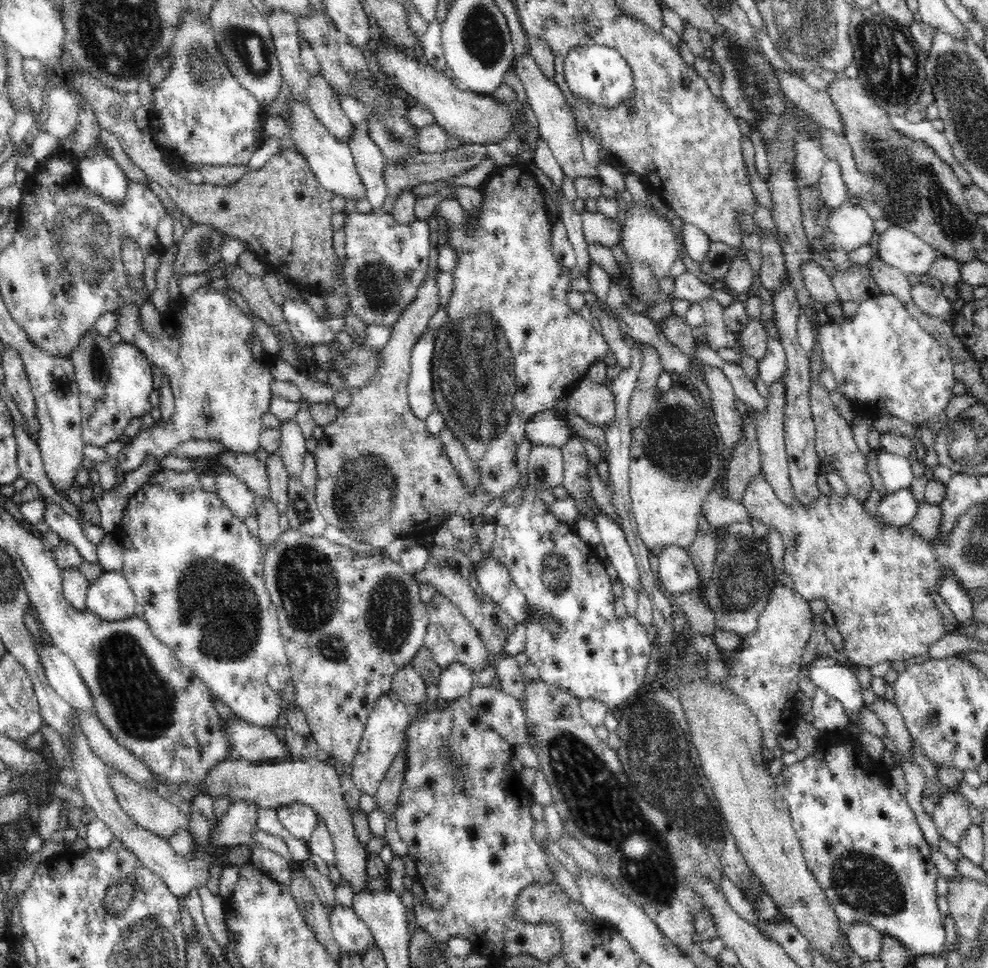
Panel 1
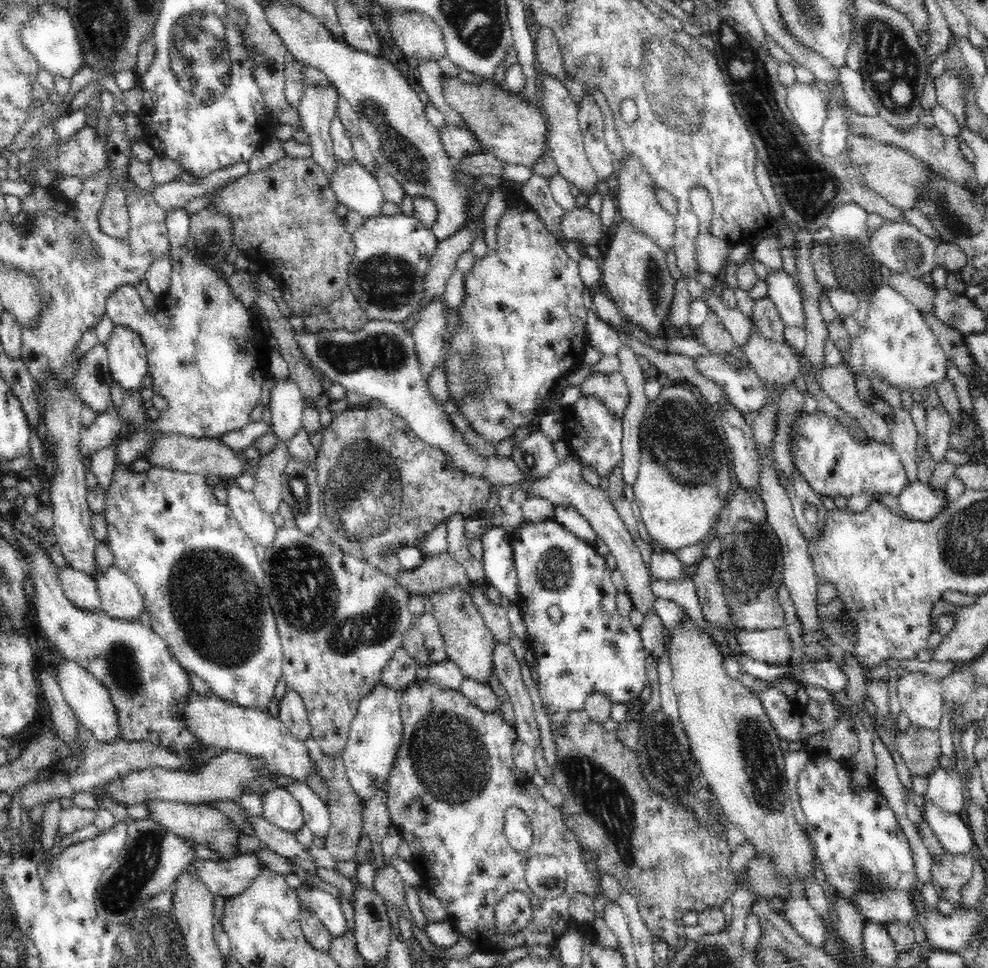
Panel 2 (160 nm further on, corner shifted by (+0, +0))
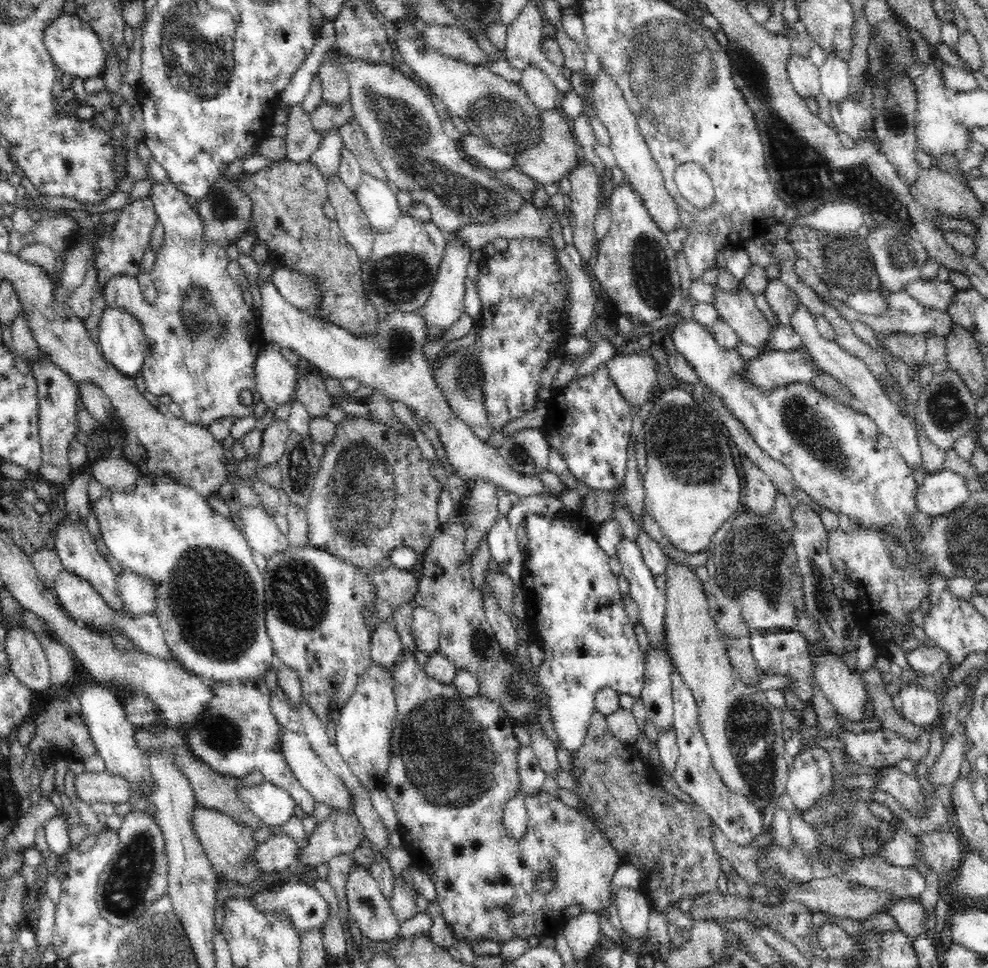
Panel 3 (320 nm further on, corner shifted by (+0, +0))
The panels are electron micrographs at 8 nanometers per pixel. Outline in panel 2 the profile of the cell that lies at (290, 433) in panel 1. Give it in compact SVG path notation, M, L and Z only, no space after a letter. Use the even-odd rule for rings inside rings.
M273 377L274 386L270 392L269 408L272 412L271 428L277 439L289 443L292 435L303 426L303 403L299 386L291 379Z

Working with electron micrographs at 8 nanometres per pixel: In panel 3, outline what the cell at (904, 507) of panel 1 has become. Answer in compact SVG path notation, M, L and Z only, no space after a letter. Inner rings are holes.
M948 469L926 474L923 483L916 486L918 510L931 517L950 514L971 492L966 481L966 477Z

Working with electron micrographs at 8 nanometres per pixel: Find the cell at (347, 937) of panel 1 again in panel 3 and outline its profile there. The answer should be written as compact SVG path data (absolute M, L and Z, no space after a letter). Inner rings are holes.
M289 880L286 885L274 893L267 889L252 897L256 907L264 911L286 910L294 919L295 929L322 929L330 920L330 907L315 887L298 880Z

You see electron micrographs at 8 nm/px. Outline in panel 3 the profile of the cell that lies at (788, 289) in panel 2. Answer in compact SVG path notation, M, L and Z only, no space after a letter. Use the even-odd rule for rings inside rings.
M799 301L797 302L796 310L792 312L790 322L790 325L801 336L802 344L806 346L812 358L820 365L822 372L832 375L837 381L848 386L855 398L864 403L865 414L870 416L882 433L890 438L893 446L899 450L902 458L909 466L924 472L922 451L920 451L920 445L918 445L916 430L910 424L910 420L900 413L900 409L893 403L890 403L890 399L882 390L868 365L861 358L846 352L837 342L826 340L816 328L814 315L809 310L806 310Z

